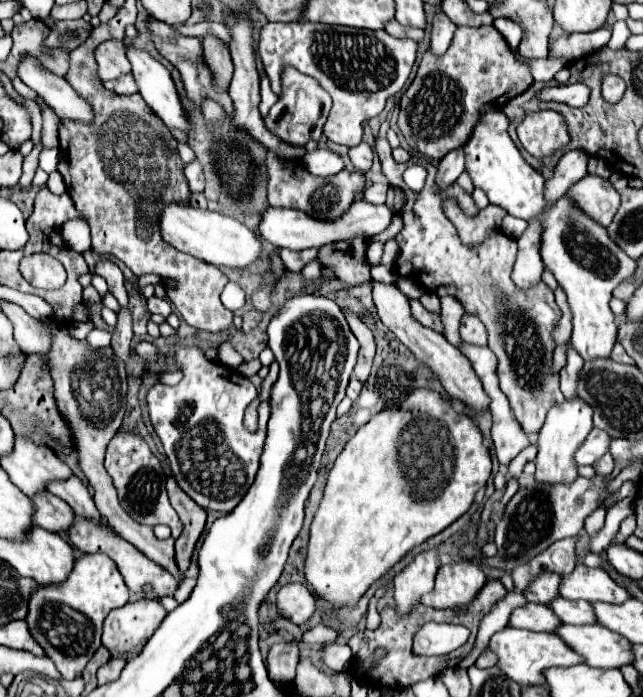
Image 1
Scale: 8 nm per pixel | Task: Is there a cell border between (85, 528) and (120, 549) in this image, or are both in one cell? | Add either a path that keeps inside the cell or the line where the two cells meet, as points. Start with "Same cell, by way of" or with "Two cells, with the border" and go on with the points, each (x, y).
Same cell, by way of (103, 538)

